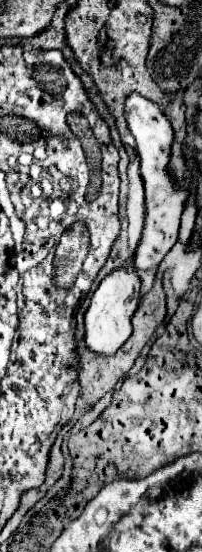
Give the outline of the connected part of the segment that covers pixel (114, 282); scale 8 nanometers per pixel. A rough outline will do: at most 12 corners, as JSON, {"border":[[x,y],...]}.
{"border":[[117,269],[85,311],[85,345],[113,355],[131,335],[141,281]]}

